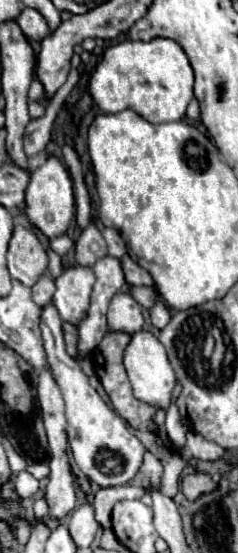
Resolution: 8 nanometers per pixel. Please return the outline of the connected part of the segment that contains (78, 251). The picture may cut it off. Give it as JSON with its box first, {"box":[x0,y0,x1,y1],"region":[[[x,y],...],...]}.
{"box":[74,221,108,267],"region":[[[90,221],[90,225],[82,231],[82,235],[78,237],[76,247],[74,247],[76,265],[88,265],[88,267],[92,267],[100,257],[106,257],[106,255],[108,255],[106,241],[104,241],[102,233],[98,231],[96,223]]]}

